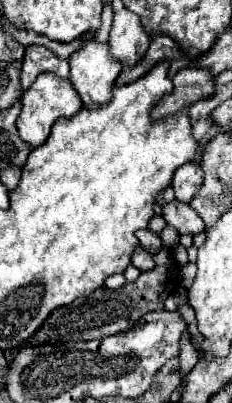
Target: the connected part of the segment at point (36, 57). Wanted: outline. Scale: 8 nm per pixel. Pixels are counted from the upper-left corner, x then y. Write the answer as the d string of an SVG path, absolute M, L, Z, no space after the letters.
M32 44L26 48L22 60L22 78L20 78L22 88L28 90L42 72L50 72L50 50L46 46Z

